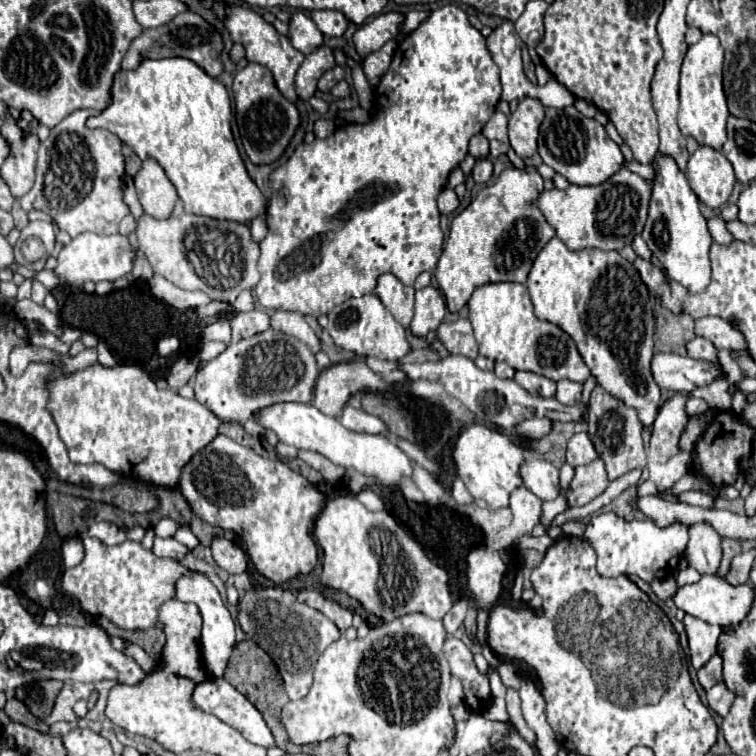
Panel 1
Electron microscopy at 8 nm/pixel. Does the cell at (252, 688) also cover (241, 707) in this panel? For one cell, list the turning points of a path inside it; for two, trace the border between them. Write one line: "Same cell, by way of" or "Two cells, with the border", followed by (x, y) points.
Two cells, with the border (223, 677), (235, 690), (246, 696), (247, 700), (262, 714)

